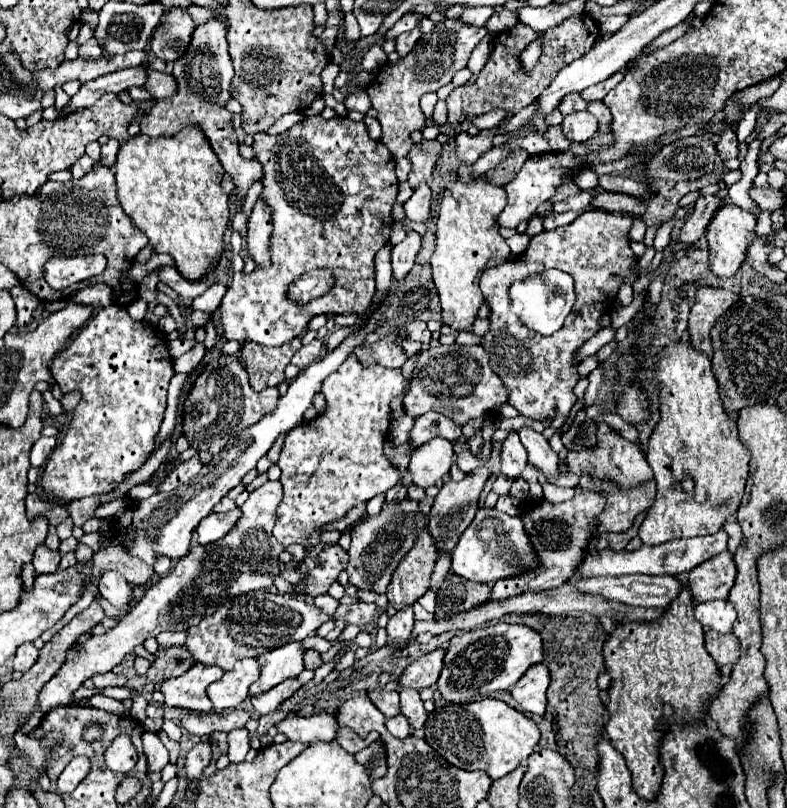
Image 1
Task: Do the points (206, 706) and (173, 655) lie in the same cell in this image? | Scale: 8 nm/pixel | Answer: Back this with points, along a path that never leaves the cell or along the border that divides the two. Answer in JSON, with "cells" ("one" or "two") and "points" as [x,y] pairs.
{"cells":"two","points":[[159,687],[161,686],[162,682],[165,682],[170,678],[178,677],[182,674],[185,674],[194,664],[197,663]]}

